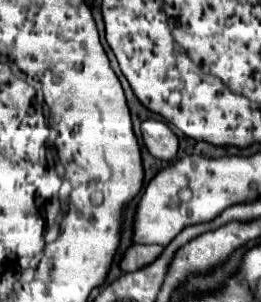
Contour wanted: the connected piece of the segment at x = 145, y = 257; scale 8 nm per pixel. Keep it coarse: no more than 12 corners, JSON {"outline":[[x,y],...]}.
{"outline":[[134,244],[124,254],[122,272],[136,272],[156,260],[164,246]]}

